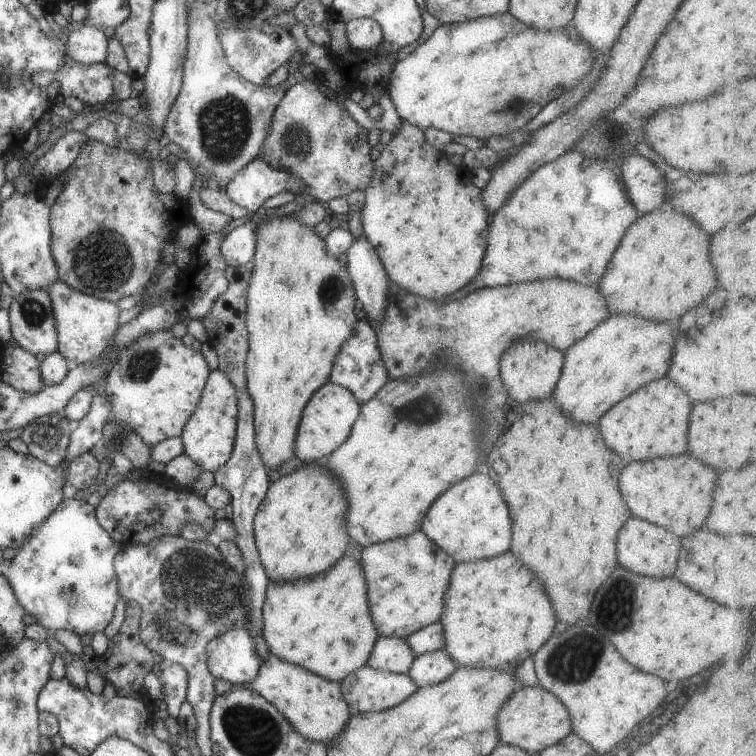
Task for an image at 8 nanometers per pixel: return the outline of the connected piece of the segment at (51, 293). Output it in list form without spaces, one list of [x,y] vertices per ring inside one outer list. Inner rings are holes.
[[[59,280],[53,282],[46,291],[53,306],[58,343],[56,352],[67,360],[68,370],[99,358],[108,342],[111,342],[113,332],[119,328],[120,310],[116,304],[112,301],[81,294]]]

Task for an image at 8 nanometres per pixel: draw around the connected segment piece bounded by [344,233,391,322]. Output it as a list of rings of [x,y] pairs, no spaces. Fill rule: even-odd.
[[[361,233],[351,240],[344,254],[355,300],[362,304],[368,321],[379,322],[383,318],[385,304],[391,297],[388,293],[388,278],[373,246]]]

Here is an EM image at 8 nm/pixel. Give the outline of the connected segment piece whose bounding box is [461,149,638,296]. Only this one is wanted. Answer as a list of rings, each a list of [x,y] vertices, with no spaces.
[[[577,149],[566,150],[555,160],[542,164],[509,195],[491,216],[486,228],[486,247],[477,276],[461,290],[463,296],[475,289],[503,284],[565,278],[595,286],[620,244],[626,228],[638,217],[628,199],[620,175],[621,164],[614,160],[592,159]]]

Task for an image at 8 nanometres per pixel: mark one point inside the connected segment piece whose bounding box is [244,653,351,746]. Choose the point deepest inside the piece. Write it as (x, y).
(314, 707)

